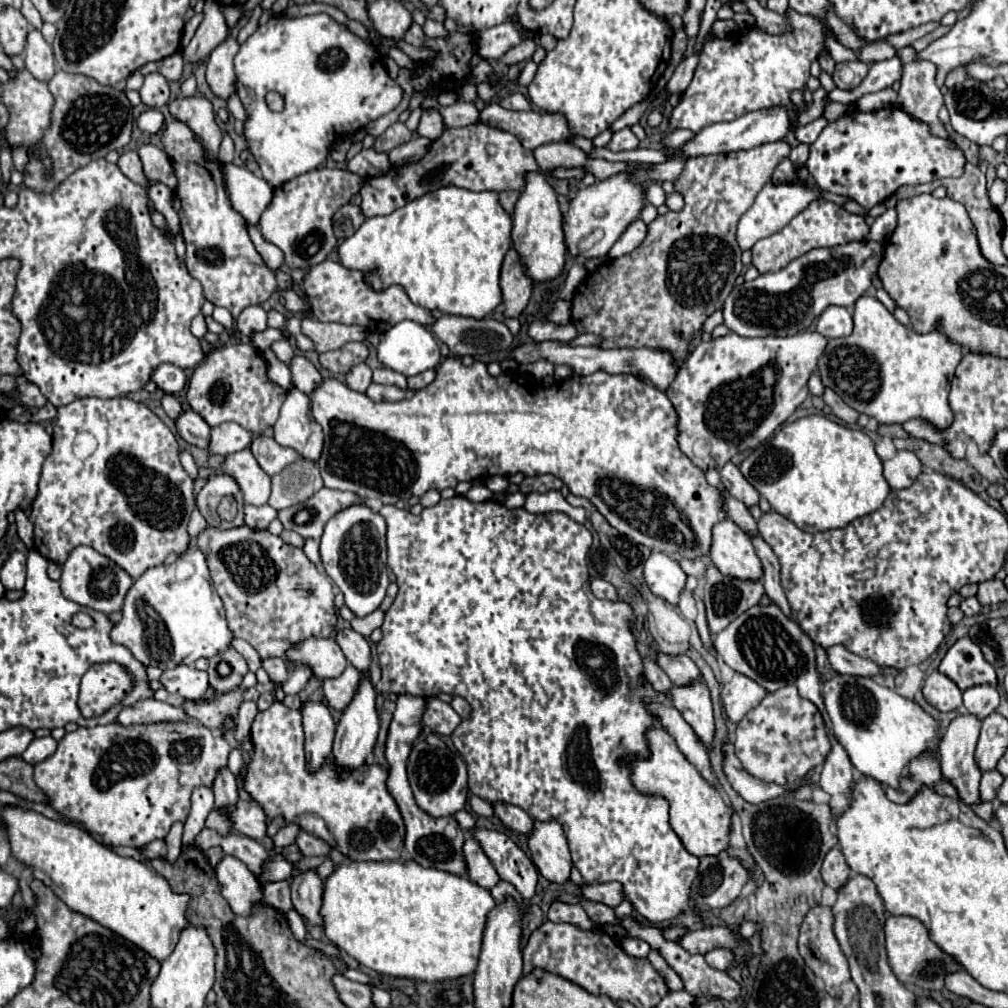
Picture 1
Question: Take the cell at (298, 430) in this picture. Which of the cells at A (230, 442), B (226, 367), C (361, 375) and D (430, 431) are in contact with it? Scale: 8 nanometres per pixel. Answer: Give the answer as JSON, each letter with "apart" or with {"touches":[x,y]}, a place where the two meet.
{"A":"apart","B":{"touches":[279,410]},"C":"apart","D":{"touches":[319,425]}}

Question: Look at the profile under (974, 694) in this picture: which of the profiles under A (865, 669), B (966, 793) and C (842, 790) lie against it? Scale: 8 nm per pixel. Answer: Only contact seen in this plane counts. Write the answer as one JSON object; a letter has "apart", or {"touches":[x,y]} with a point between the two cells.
{"A":"apart","B":{"touches":[972,714]},"C":"apart"}

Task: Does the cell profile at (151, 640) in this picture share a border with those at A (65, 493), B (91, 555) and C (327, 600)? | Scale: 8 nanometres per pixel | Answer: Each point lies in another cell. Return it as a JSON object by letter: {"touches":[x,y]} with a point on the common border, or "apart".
{"A":{"touches":[146,570]},"B":{"touches":[125,594]},"C":{"touches":[215,589]}}

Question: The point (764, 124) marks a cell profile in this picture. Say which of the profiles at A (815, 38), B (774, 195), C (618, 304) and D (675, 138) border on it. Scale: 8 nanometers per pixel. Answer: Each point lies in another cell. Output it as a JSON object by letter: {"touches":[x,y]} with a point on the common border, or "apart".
{"A":{"touches":[746,113]},"B":"apart","C":{"touches":[734,150]},"D":{"touches":[687,142]}}

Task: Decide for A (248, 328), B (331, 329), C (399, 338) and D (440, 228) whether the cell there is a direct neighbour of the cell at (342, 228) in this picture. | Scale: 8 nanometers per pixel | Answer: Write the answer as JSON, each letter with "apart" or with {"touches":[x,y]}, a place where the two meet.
{"A":"apart","B":"apart","C":"apart","D":{"touches":[354,232]}}

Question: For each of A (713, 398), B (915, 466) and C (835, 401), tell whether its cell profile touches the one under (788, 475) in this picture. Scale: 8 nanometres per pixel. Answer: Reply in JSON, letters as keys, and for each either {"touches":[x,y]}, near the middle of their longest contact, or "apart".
{"A":{"touches":[768,438]},"B":{"touches":[884,476]},"C":{"touches":[840,421]}}

